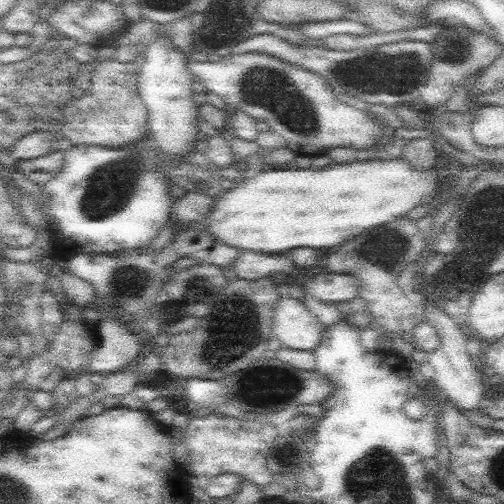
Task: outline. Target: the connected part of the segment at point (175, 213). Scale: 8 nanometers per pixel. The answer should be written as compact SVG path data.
M188 192L181 198L172 197L170 217L178 224L197 222L210 211L213 198L199 192Z

